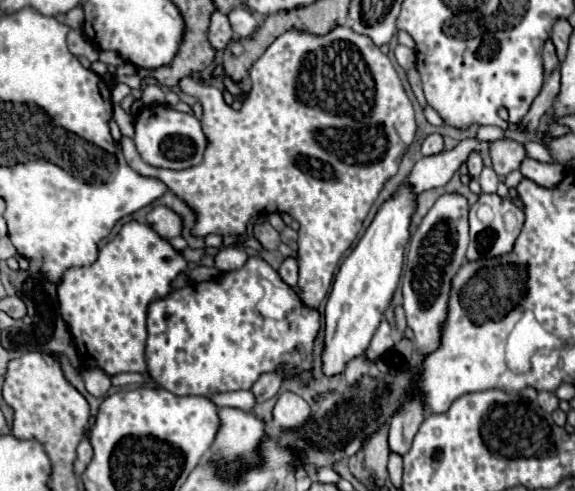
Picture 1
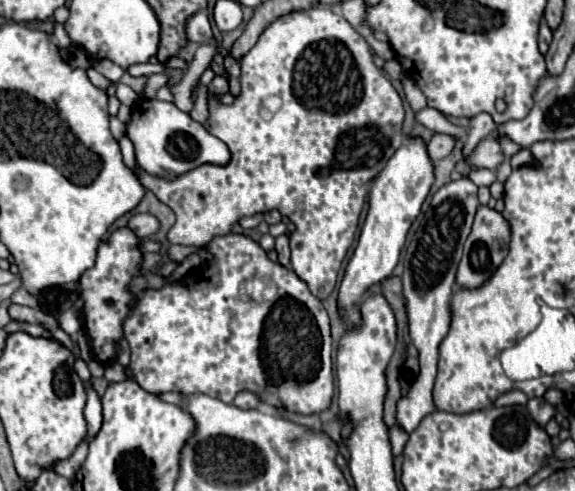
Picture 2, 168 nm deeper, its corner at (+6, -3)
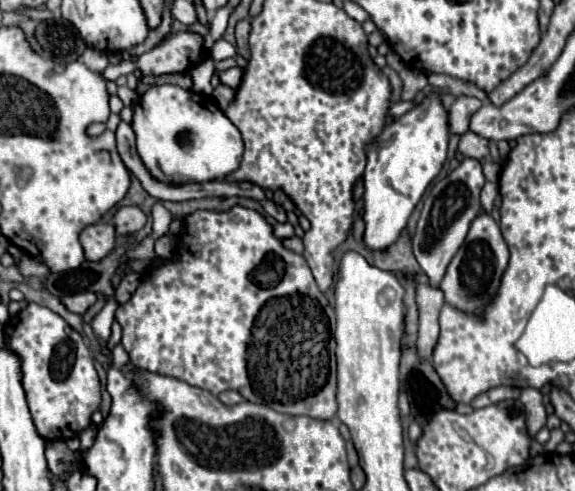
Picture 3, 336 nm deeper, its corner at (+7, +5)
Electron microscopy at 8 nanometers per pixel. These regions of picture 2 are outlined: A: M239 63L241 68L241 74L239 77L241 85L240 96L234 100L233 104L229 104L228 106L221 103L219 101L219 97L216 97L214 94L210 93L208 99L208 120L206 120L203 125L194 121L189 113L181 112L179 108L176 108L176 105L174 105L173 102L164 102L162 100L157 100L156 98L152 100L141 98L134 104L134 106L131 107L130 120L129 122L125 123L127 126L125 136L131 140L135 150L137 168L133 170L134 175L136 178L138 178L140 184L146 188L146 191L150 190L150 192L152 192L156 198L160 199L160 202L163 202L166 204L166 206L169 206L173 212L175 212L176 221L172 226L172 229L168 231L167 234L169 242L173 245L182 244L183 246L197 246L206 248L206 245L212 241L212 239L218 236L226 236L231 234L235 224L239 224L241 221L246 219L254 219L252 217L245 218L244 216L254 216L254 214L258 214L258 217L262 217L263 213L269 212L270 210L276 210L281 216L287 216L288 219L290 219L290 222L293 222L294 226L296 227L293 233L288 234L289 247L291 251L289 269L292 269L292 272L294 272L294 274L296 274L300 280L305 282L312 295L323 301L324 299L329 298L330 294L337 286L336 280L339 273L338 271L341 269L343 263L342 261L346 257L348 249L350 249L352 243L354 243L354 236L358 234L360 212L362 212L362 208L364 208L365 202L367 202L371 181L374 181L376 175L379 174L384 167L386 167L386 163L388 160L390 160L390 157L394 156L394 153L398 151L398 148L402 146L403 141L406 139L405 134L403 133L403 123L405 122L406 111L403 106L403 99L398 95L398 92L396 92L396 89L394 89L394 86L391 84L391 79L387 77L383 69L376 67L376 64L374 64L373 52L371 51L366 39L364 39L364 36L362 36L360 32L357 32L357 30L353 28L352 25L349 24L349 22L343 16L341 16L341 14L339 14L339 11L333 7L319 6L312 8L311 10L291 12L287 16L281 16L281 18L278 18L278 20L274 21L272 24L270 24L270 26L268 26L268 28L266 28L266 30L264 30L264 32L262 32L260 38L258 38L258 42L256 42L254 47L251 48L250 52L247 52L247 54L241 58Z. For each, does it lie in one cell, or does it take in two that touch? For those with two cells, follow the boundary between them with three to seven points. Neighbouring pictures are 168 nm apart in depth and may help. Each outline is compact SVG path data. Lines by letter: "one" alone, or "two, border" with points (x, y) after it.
A: two, border (203, 124), (229, 151), (230, 156), (225, 164), (202, 163), (171, 179), (137, 167)

